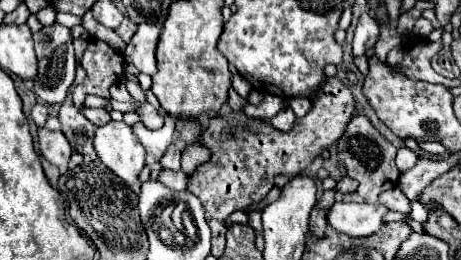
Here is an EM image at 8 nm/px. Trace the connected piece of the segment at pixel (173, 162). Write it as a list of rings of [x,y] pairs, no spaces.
[[[173,144],[165,150],[161,156],[161,166],[169,170],[181,170],[181,150],[177,150]]]

